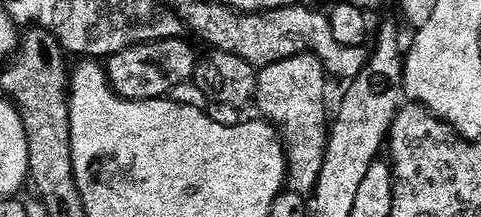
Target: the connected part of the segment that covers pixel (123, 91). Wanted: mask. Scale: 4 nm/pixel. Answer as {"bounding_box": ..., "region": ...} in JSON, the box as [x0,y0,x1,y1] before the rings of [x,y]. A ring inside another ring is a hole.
{"bounding_box":[105,38,197,100],"region":[[[176,38],[173,40],[153,40],[150,44],[138,44],[137,46],[133,46],[132,48],[126,48],[125,50],[121,50],[116,56],[110,57],[106,61],[105,71],[107,74],[107,80],[111,84],[111,89],[116,92],[118,96],[122,100],[162,100],[164,98],[170,97],[172,95],[171,91],[174,88],[179,88],[183,83],[190,81],[192,77],[195,75],[195,65],[197,63],[197,52],[194,52],[193,49],[190,48],[189,45],[186,44],[186,39]]]}

